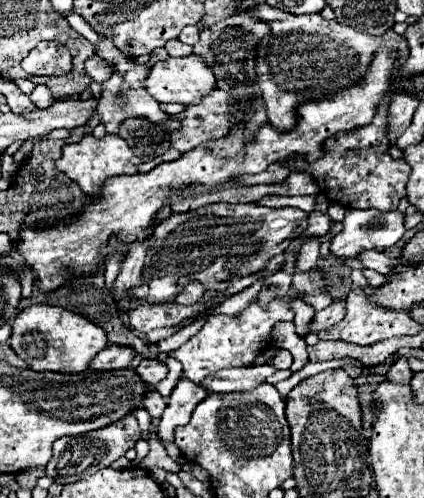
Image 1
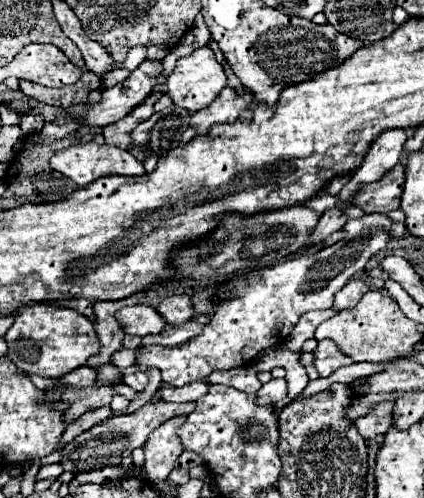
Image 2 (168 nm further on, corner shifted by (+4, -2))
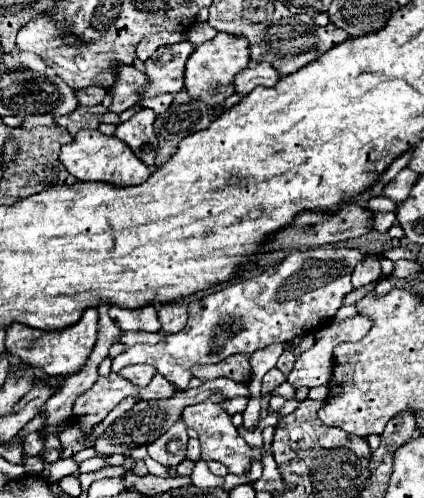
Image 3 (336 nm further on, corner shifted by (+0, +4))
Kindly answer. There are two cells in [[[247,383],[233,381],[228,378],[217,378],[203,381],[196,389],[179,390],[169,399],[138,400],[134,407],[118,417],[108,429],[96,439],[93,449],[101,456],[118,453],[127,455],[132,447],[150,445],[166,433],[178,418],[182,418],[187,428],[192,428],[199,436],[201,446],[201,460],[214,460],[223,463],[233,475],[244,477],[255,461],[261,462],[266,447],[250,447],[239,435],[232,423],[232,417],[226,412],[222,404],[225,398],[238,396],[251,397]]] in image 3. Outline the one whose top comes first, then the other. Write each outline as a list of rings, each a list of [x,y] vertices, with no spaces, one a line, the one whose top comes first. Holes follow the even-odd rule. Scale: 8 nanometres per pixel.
[[[217,378],[203,381],[196,389],[179,390],[169,399],[153,399],[149,401],[138,400],[134,407],[126,411],[122,417],[118,417],[108,429],[96,439],[93,449],[101,456],[109,456],[118,453],[119,455],[127,455],[132,447],[139,445],[150,445],[166,433],[178,418],[181,418],[183,409],[191,405],[197,405],[202,401],[211,398],[214,393],[222,394],[225,398],[236,398],[238,396],[251,397],[247,383],[233,381],[228,378]]]
[[[214,393],[211,398],[191,405],[183,409],[181,418],[187,428],[192,428],[199,436],[201,446],[201,460],[205,462],[214,460],[223,463],[233,475],[244,477],[255,461],[261,462],[266,447],[250,447],[239,435],[237,428],[232,423],[232,417],[226,412],[222,404],[225,397],[222,394]]]

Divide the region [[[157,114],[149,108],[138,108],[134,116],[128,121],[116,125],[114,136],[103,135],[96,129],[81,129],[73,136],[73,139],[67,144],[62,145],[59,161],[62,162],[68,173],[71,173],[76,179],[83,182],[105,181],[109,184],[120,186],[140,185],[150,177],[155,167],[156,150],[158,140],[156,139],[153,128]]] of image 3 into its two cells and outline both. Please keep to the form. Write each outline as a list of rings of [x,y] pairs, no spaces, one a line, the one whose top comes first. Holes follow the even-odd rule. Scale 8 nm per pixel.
[[[138,108],[128,121],[116,125],[114,136],[122,140],[128,148],[144,161],[155,167],[158,140],[153,128],[157,114],[149,108]]]
[[[81,129],[67,144],[62,145],[59,161],[68,173],[83,182],[105,181],[120,186],[140,185],[150,177],[154,167],[145,165],[128,145],[115,136],[103,135],[96,129]]]

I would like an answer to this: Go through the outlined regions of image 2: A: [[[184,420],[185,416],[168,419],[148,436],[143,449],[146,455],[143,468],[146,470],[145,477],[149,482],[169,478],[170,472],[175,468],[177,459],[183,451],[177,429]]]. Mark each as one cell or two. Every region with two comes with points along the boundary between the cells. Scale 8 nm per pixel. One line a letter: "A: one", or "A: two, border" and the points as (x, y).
A: one

